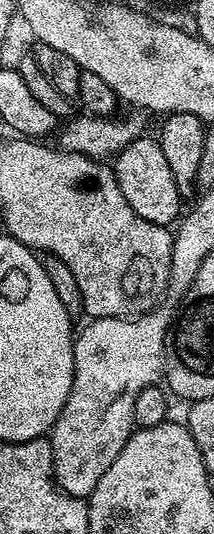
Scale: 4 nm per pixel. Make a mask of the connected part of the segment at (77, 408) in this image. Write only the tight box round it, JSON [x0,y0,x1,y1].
[49,307,169,498]

